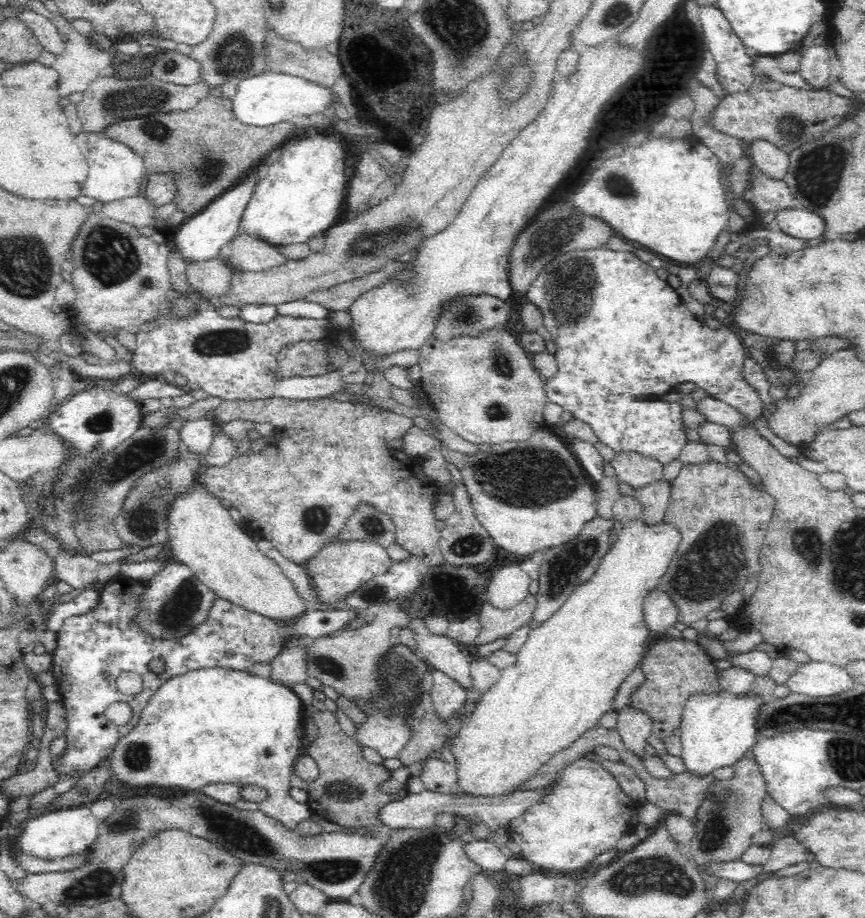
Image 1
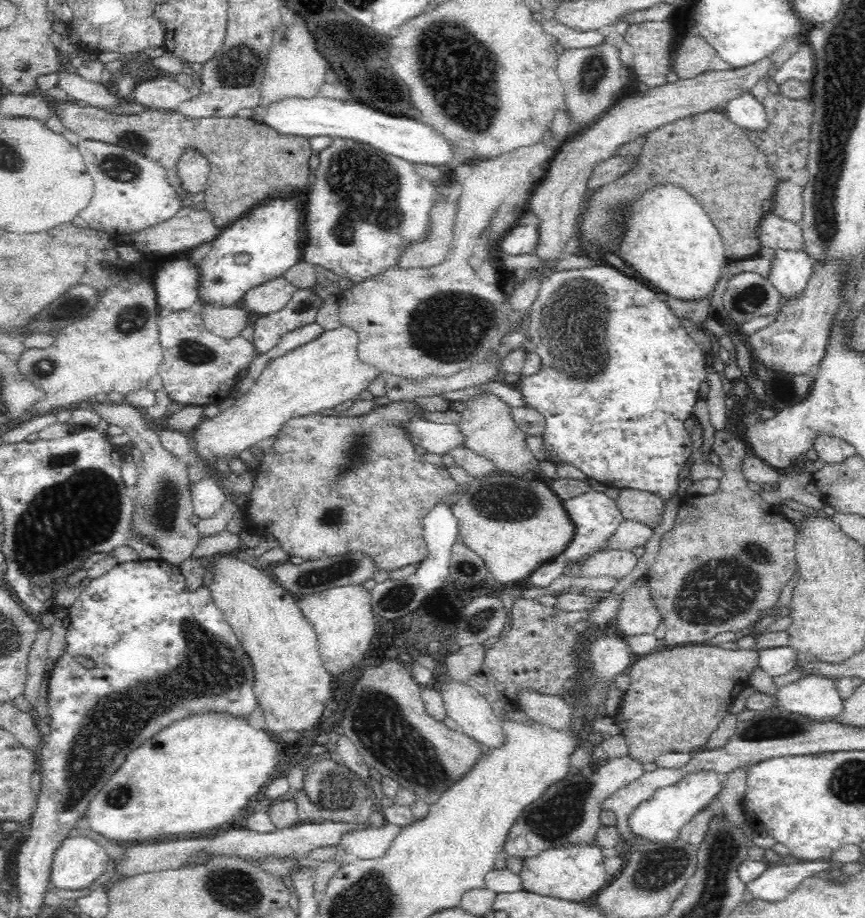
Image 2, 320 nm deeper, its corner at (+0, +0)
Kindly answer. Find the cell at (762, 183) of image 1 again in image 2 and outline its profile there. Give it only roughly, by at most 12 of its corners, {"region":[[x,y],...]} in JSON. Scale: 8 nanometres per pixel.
{"region":[[773,211],[758,222],[762,247],[805,248],[802,224]]}

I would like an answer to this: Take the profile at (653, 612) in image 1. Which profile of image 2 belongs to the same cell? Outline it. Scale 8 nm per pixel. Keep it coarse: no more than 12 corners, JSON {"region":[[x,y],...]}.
{"region":[[650,575],[622,593],[616,627],[624,636],[653,634],[662,613]]}

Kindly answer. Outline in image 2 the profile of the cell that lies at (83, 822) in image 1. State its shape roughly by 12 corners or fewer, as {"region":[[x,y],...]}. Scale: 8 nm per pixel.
{"region":[[70,834],[54,851],[48,884],[83,889],[112,852]]}

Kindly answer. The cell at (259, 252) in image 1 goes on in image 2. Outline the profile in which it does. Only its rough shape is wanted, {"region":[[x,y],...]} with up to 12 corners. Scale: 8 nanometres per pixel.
{"region":[[283,275],[251,286],[242,303],[266,316],[297,291]]}

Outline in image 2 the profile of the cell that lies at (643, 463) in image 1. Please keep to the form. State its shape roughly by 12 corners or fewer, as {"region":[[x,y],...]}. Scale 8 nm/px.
{"region":[[622,488],[615,498],[623,518],[654,528],[666,500],[654,491]]}

